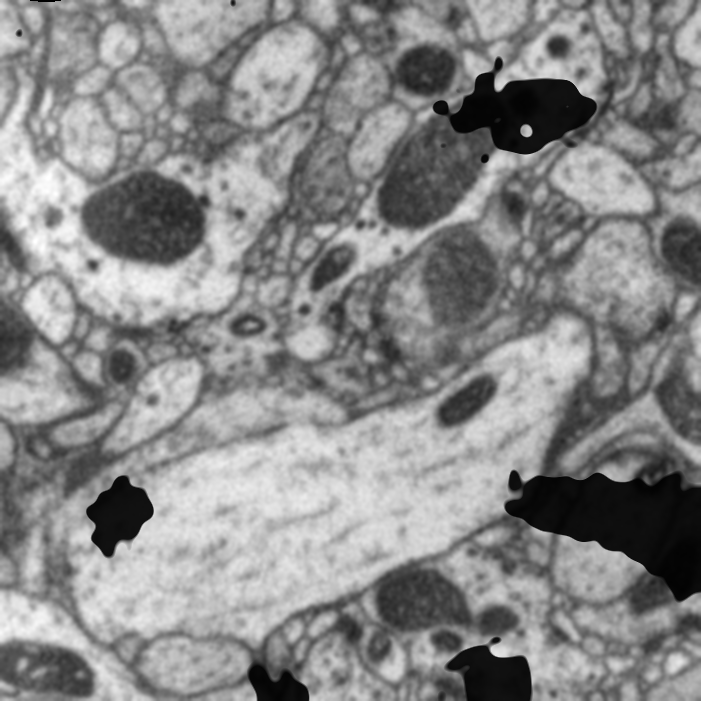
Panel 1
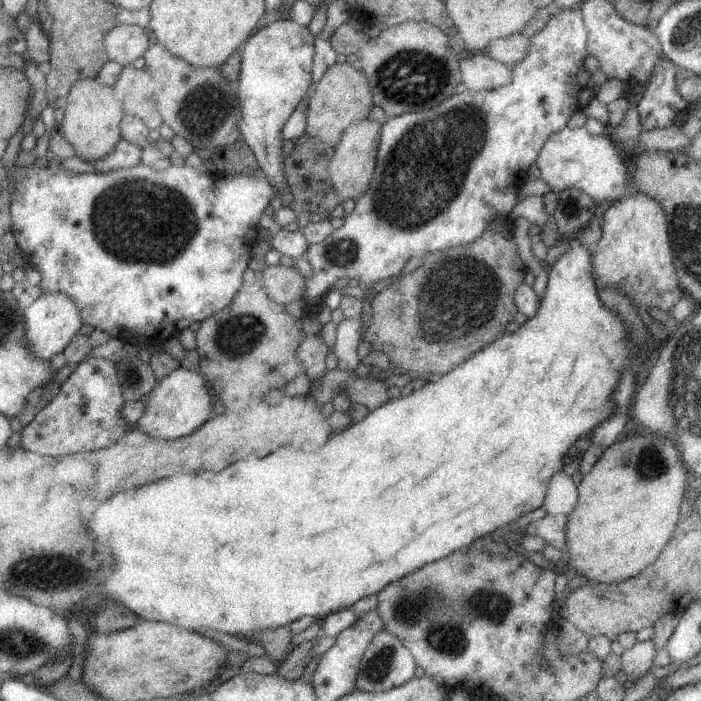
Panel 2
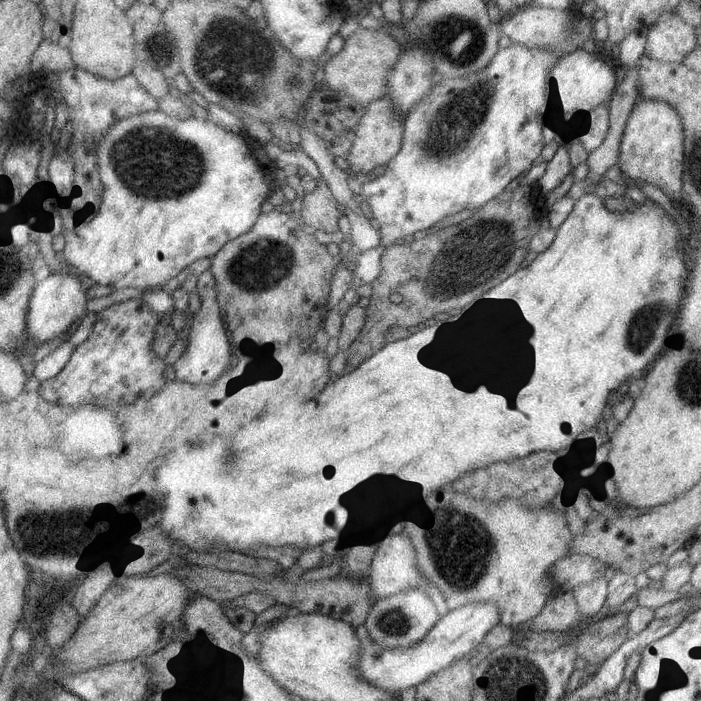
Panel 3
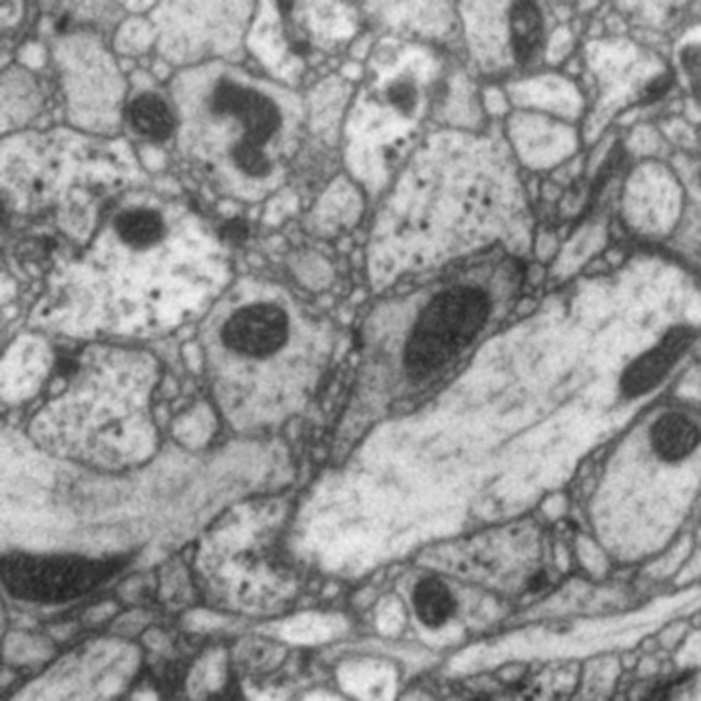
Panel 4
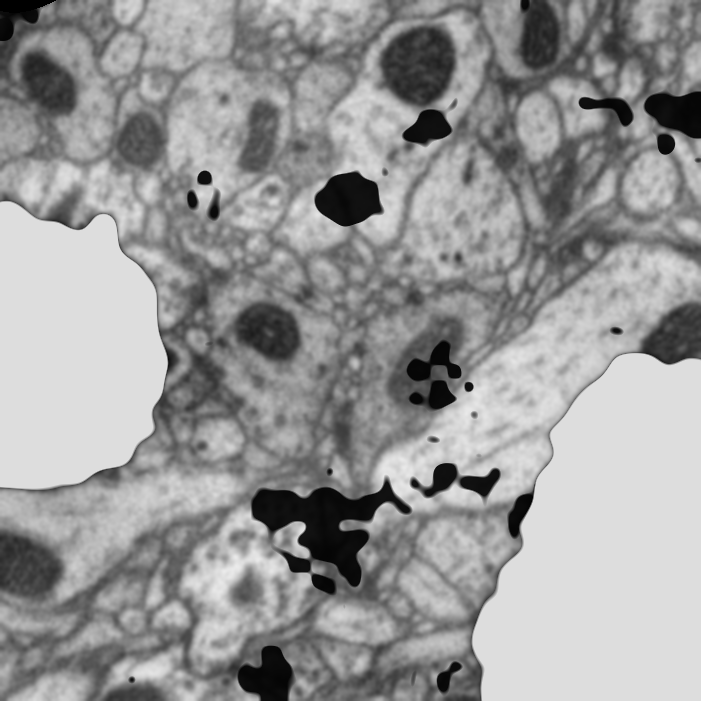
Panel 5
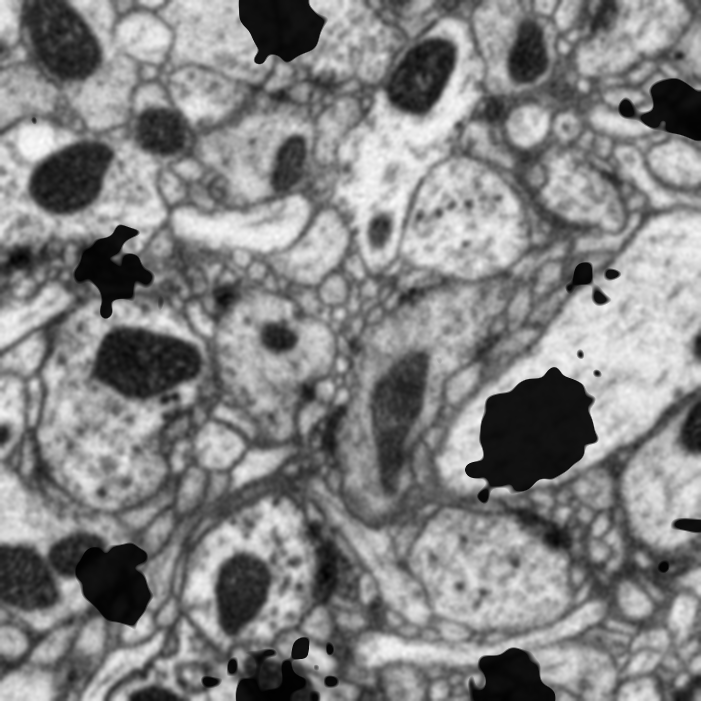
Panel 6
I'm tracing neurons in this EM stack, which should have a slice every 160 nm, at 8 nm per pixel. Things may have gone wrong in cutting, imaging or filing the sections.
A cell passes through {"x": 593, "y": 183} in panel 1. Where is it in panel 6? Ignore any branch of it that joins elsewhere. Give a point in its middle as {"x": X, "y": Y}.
{"x": 527, "y": 124}

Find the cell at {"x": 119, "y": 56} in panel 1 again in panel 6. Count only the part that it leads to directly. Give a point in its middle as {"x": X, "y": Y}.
{"x": 143, "y": 36}

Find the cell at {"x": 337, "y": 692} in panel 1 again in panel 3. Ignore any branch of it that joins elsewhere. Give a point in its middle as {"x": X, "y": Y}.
{"x": 396, "y": 565}

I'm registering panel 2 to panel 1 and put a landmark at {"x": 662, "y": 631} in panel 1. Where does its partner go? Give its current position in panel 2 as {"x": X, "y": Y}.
{"x": 661, "y": 618}

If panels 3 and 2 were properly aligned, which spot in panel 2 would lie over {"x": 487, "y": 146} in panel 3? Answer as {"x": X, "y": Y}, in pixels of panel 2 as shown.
{"x": 462, "y": 193}

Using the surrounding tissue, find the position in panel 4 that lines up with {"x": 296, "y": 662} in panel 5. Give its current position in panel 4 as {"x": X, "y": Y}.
{"x": 299, "y": 666}

